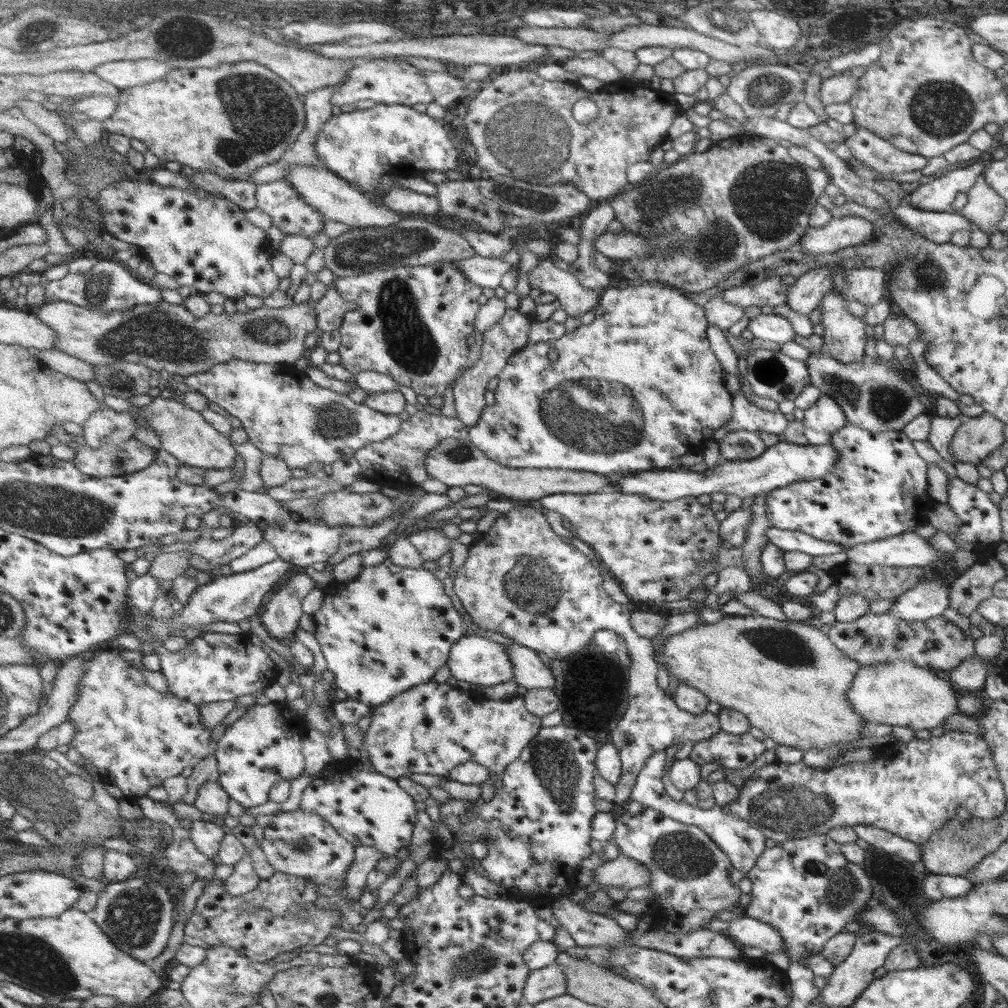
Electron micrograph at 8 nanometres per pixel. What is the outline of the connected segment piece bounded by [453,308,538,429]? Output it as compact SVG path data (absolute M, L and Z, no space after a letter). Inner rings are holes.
M510 308L502 321L496 326L488 329L484 334L485 342L482 346L481 359L479 359L469 370L463 372L461 379L455 382L453 388L455 396L455 404L457 408L457 416L466 423L468 429L478 424L482 419L484 409L488 407L486 401L486 392L488 392L488 384L492 378L500 377L502 372L507 368L508 362L515 353L522 351L530 342L530 332L534 322L537 322L536 316L522 315L520 310Z

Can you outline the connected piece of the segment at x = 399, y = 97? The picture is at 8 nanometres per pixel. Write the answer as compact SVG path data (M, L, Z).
M406 58L384 60L358 60L350 69L350 77L344 85L340 85L333 98L338 106L360 102L360 100L373 100L377 104L403 104L416 106L434 102L434 93L426 81L425 70L406 61Z

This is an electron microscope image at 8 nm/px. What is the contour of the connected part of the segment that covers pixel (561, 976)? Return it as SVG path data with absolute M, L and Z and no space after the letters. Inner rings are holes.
M560 964L548 968L532 969L525 989L525 998L530 1004L562 996L568 993L568 976Z

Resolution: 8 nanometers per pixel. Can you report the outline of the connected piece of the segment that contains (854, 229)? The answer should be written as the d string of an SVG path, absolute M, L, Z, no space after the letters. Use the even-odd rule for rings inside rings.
M843 216L833 219L826 226L806 230L800 243L805 254L835 253L848 246L863 244L875 233L876 226L864 217Z

